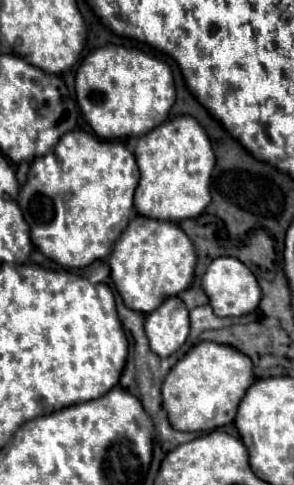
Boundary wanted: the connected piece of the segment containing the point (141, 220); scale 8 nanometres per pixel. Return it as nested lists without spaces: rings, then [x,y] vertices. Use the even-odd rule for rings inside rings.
[[[137,215],[117,239],[108,265],[111,279],[125,305],[139,313],[151,313],[163,299],[179,295],[191,285],[195,261],[195,247],[177,223]]]

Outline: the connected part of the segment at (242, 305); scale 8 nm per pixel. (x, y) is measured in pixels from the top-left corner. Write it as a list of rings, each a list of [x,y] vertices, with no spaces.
[[[235,257],[215,259],[203,275],[203,289],[209,297],[209,303],[215,311],[215,315],[219,315],[219,317],[249,315],[251,311],[257,309],[257,305],[261,301],[261,289],[259,289],[259,283],[257,283],[255,275]]]

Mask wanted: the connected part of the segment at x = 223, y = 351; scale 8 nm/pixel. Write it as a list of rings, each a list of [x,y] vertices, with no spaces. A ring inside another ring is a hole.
[[[201,341],[167,373],[163,383],[163,409],[175,429],[207,433],[233,423],[239,401],[253,381],[253,365],[247,355],[231,345]]]

